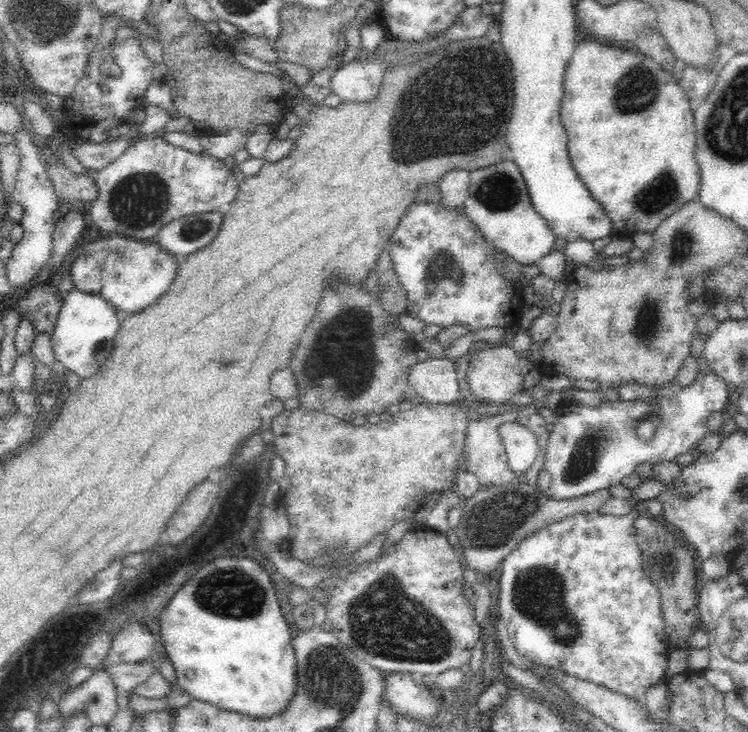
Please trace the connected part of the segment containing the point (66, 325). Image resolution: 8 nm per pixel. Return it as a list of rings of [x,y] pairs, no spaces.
[[[75,287],[68,291],[51,336],[51,348],[56,360],[80,378],[90,378],[92,374],[96,374],[112,352],[114,339],[120,328],[118,313],[118,309],[114,309],[114,305],[100,294],[90,294]]]

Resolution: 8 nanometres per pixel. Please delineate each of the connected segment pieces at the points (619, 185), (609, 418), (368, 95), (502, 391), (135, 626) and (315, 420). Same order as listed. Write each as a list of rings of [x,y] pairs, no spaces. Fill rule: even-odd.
[[[588,36],[575,44],[572,58],[566,67],[565,79],[563,84],[564,96],[561,102],[561,117],[566,134],[568,135],[568,153],[574,171],[584,182],[586,189],[592,197],[604,207],[604,210],[614,223],[614,234],[630,236],[636,232],[652,233],[667,216],[674,214],[682,206],[697,198],[700,190],[699,165],[695,158],[695,122],[693,117],[693,105],[686,96],[685,90],[680,86],[678,77],[673,75],[672,70],[666,70],[659,62],[651,56],[638,51],[634,46],[626,46],[610,42],[599,36]]]
[[[709,366],[704,372],[699,370],[696,380],[689,386],[680,386],[674,378],[662,384],[650,384],[654,396],[646,400],[604,400],[595,408],[581,406],[576,402],[564,399],[558,407],[553,429],[549,436],[545,469],[547,470],[547,494],[556,500],[576,500],[577,497],[592,494],[593,492],[609,489],[610,486],[621,484],[622,479],[634,473],[638,464],[658,464],[659,462],[674,462],[676,456],[690,453],[698,448],[698,442],[708,432],[706,422],[708,417],[717,411],[725,411],[732,405],[728,393],[728,382],[718,376]]]
[[[354,60],[336,69],[330,87],[342,101],[371,103],[381,91],[384,73],[376,61]]]
[[[510,344],[490,346],[484,350],[472,351],[472,356],[468,360],[467,383],[472,391],[474,399],[486,404],[502,404],[510,402],[510,399],[524,390],[523,375],[518,365],[520,356]]]
[[[130,620],[116,634],[114,644],[110,648],[110,656],[104,662],[102,671],[122,662],[136,663],[152,660],[154,658],[150,654],[152,648],[154,648],[154,636],[150,634],[148,626],[144,626],[136,620]]]
[[[422,401],[419,405],[412,405],[410,410],[400,410],[392,416],[389,421],[380,421],[378,424],[364,423],[355,426],[351,421],[338,418],[333,414],[324,414],[319,410],[312,408],[297,407],[294,410],[284,409],[279,415],[276,415],[271,422],[271,430],[274,434],[274,448],[271,450],[277,456],[281,456],[285,462],[284,476],[279,482],[279,494],[277,496],[281,504],[288,513],[290,521],[290,530],[285,540],[285,547],[289,554],[298,560],[308,560],[316,554],[322,554],[326,550],[334,548],[343,548],[345,552],[356,552],[362,546],[368,545],[375,535],[385,534],[399,521],[404,521],[418,510],[420,502],[426,498],[426,494],[436,492],[454,485],[457,476],[457,466],[463,457],[465,450],[466,424],[469,418],[466,410],[456,409],[453,404],[429,403]]]

